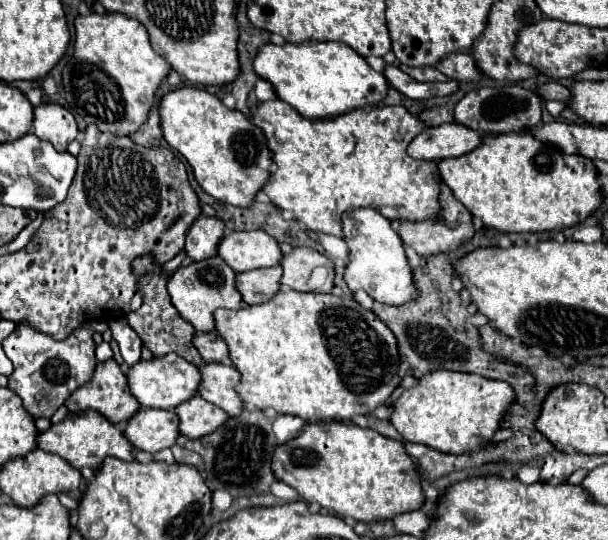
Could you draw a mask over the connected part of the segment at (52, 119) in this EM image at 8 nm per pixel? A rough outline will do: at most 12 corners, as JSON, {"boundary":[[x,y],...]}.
{"boundary":[[50,102],[34,110],[32,132],[64,152],[78,126]]}

